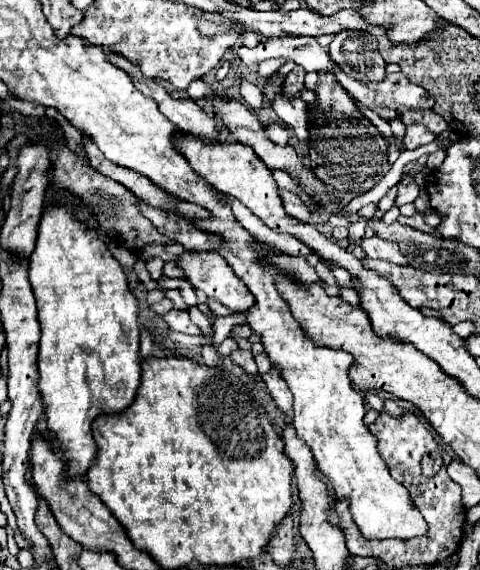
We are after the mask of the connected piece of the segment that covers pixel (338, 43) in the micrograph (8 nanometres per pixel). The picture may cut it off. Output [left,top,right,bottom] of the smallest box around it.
[330,32,386,82]

